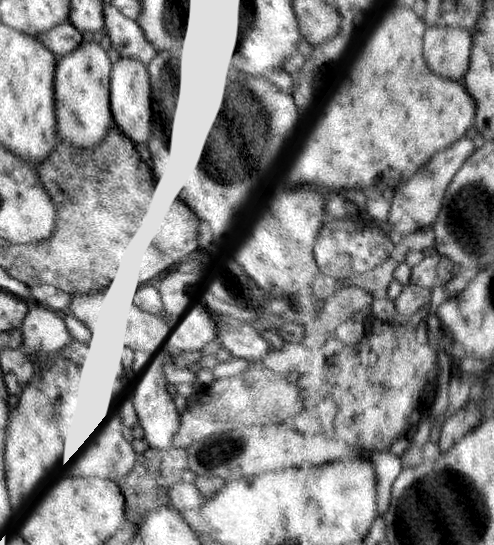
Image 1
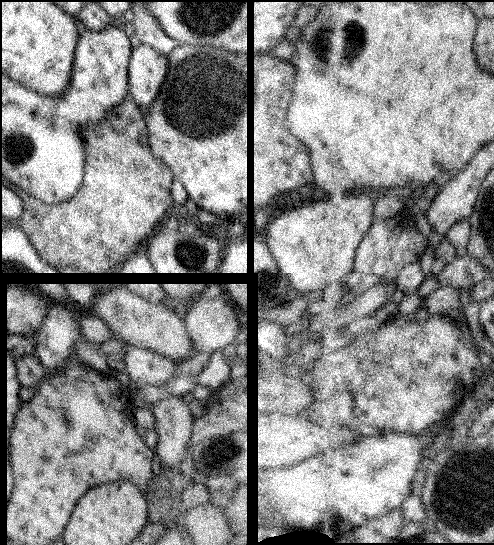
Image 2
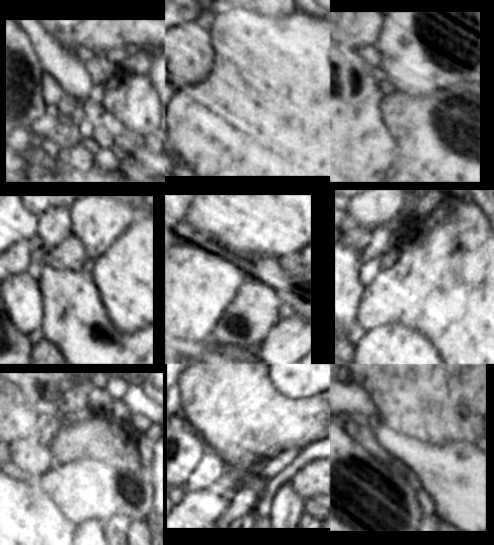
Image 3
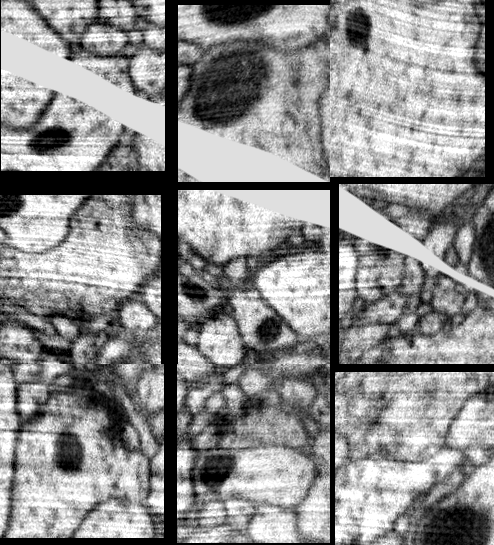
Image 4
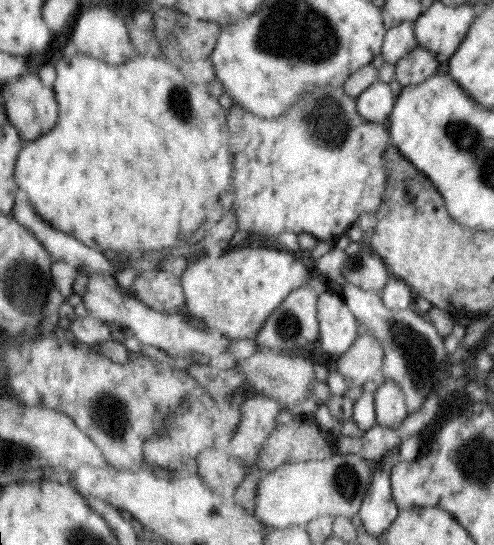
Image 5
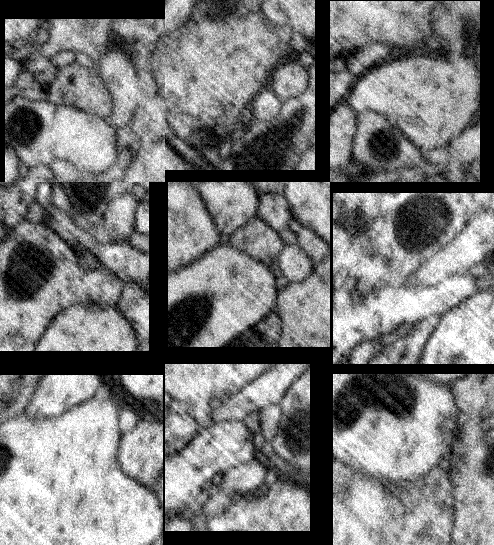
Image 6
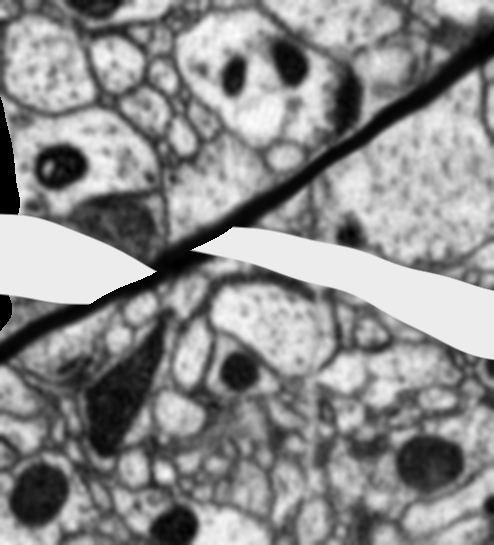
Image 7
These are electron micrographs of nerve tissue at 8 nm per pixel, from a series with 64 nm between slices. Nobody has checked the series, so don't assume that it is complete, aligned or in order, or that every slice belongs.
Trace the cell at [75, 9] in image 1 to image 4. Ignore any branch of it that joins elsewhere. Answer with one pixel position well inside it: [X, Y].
[114, 12]

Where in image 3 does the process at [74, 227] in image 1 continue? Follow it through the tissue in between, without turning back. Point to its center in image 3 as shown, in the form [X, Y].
[224, 393]

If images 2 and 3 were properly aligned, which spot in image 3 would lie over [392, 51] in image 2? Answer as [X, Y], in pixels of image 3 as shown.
[303, 65]

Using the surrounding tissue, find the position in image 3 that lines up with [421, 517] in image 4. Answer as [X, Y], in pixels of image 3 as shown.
[402, 490]

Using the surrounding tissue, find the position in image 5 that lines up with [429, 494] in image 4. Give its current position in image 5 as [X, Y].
[112, 505]

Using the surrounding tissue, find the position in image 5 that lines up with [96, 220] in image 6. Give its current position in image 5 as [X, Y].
[412, 417]

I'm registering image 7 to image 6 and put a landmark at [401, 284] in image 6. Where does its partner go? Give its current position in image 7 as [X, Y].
[402, 517]

